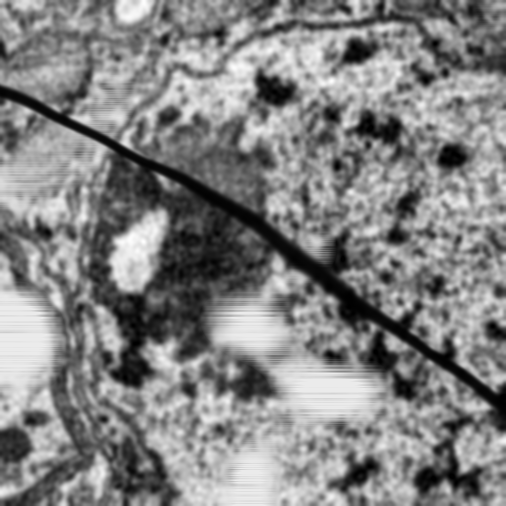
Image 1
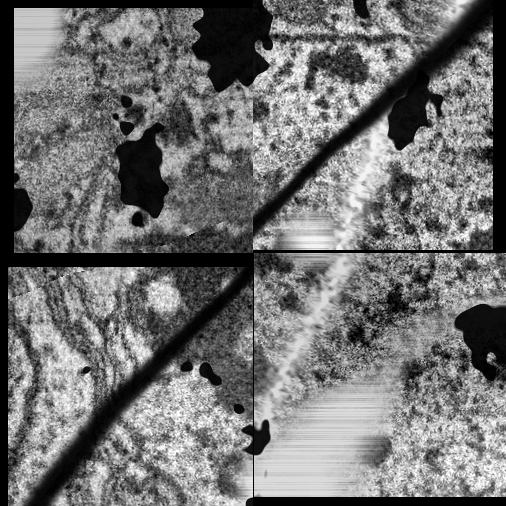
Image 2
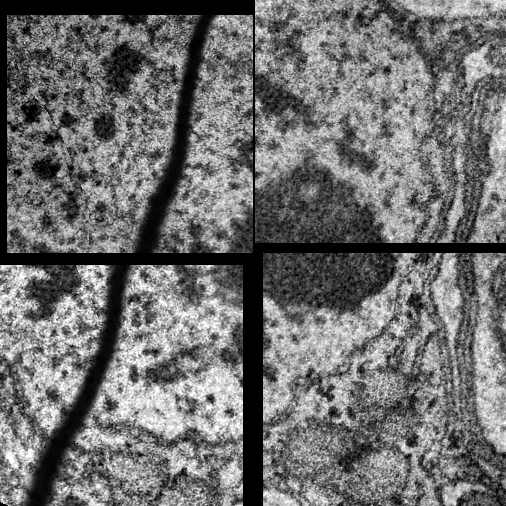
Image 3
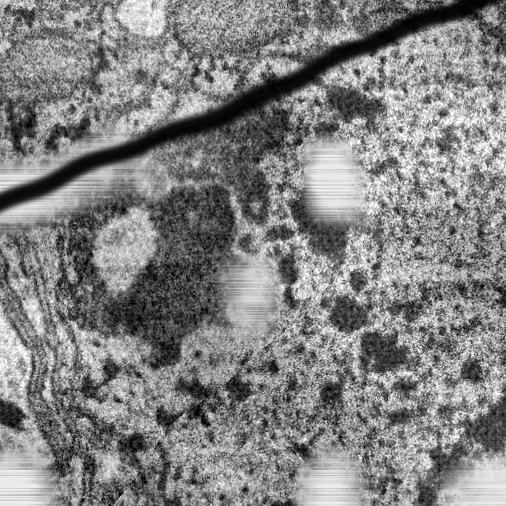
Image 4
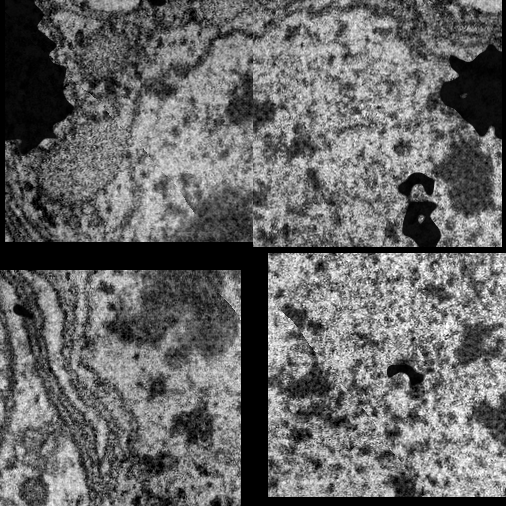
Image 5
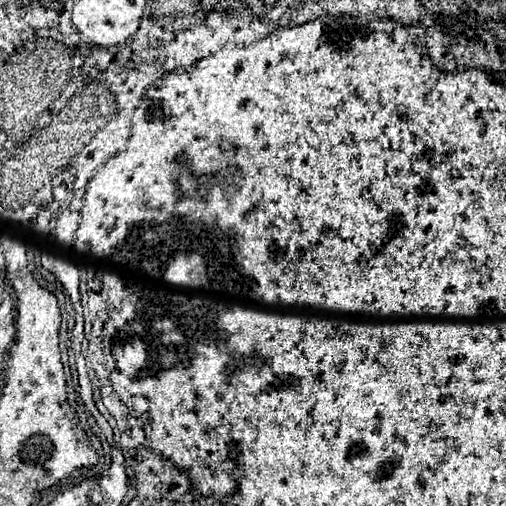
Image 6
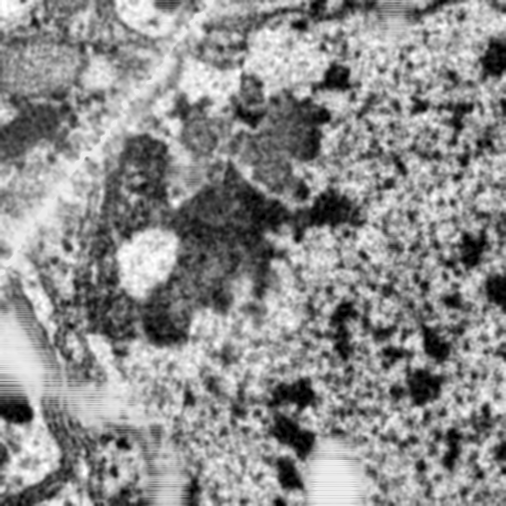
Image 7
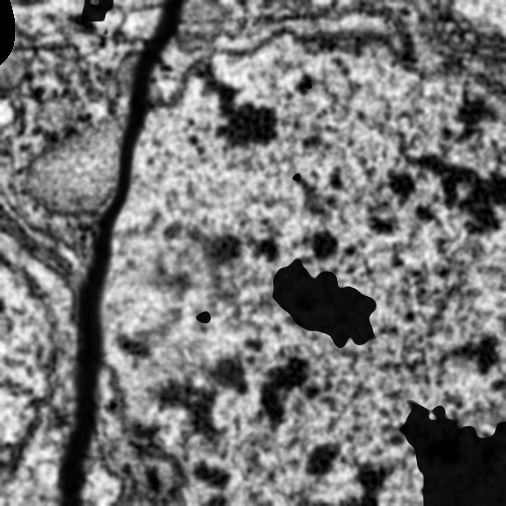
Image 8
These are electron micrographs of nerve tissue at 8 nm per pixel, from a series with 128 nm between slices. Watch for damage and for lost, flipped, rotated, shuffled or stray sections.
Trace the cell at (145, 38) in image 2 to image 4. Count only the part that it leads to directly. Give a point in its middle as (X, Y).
(144, 13)

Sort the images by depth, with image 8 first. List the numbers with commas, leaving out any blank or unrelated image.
8, 5, 3, 6, 2, 1, 4, 7

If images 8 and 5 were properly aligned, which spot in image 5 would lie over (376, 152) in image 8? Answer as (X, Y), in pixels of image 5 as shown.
(375, 138)

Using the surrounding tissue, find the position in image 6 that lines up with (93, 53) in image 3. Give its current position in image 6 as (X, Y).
(494, 345)

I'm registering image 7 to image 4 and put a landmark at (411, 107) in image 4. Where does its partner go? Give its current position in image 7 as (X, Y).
(435, 94)

